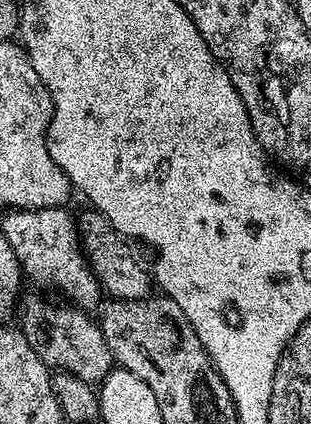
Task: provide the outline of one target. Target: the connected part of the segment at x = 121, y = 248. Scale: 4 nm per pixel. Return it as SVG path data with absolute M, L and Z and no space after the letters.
M93 210L85 211L76 216L78 235L82 242L82 251L86 254L90 269L102 285L103 293L116 300L145 300L152 292L152 276L147 265L145 268L134 257L134 252L130 249L131 241L121 236L104 214Z

